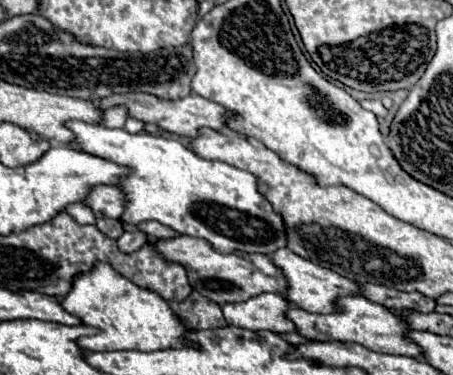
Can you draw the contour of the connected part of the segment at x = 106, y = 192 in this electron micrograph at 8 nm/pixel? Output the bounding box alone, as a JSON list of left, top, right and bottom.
[85,186,125,218]

